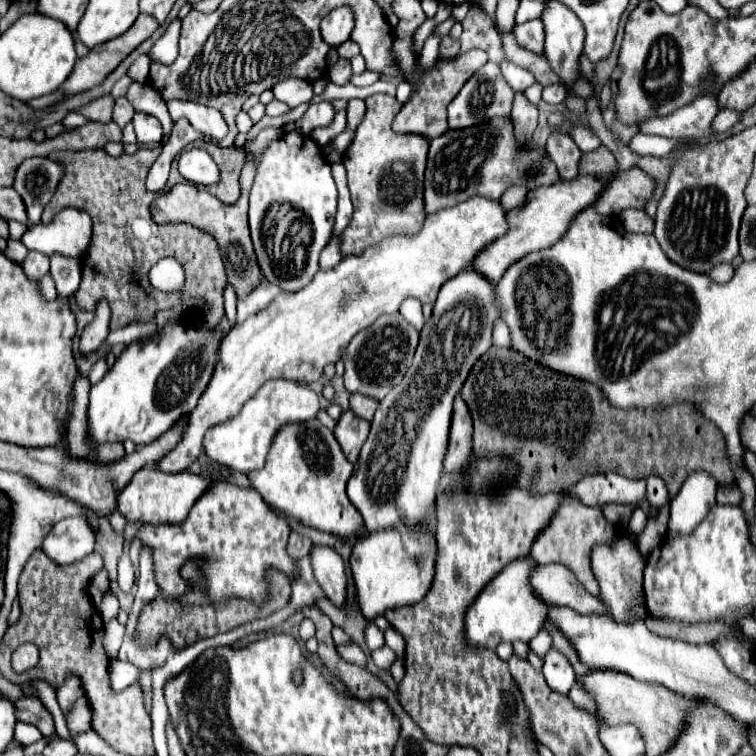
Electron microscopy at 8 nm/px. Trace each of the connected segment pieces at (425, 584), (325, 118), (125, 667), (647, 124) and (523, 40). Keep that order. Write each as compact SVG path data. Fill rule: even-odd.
M398 523L390 529L374 531L362 537L350 555L350 567L356 583L356 595L366 619L384 615L388 609L414 605L424 599L434 579L436 565L436 539L424 525Z
M326 101L312 103L308 107L308 111L294 125L290 125L290 131L304 131L304 135L308 135L314 127L324 127L332 119L334 119L334 111L332 111L330 103L326 103Z
M114 661L110 663L110 687L120 693L124 691L128 685L132 685L138 677L140 677L140 669L136 669L134 665L130 663L120 663L120 661Z
M700 95L690 105L670 113L668 117L652 117L640 125L642 133L656 133L662 137L688 137L692 141L712 137L710 123L718 113L716 95Z
M540 19L528 21L528 23L520 23L516 25L516 29L512 31L516 37L516 43L528 51L534 53L542 53L544 49L544 25Z

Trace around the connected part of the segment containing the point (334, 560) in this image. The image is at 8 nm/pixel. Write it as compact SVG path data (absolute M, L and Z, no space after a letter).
M314 545L310 557L312 557L314 575L322 591L326 593L326 597L332 601L334 607L342 609L346 605L346 587L348 587L342 557L334 549L324 545Z

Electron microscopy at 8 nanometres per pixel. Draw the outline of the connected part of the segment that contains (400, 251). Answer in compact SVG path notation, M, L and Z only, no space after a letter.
M480 195L458 203L456 207L446 207L444 211L426 215L424 227L416 235L392 235L378 243L376 247L370 247L362 255L344 257L336 267L332 269L320 269L312 283L296 293L280 293L276 299L260 313L248 317L242 325L234 325L220 347L220 361L216 365L216 371L212 375L212 381L204 395L200 397L198 407L190 415L188 431L184 433L184 439L176 445L176 449L162 459L158 465L164 473L180 473L188 469L198 455L202 453L202 437L208 431L210 425L222 423L234 415L240 413L244 403L260 389L262 383L270 379L290 379L298 383L314 383L322 377L322 369L328 363L336 363L340 359L340 353L350 343L352 335L358 331L370 327L380 315L392 315L400 309L400 303L408 297L418 299L424 303L434 303L440 287L456 277L462 269L472 267L472 261L476 255L488 247L492 241L502 237L508 231L506 211L502 209L500 201L484 199Z

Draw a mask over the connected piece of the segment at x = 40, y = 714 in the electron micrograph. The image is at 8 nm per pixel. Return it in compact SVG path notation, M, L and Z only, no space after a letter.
M24 697L16 701L16 719L36 725L44 737L54 733L54 719L50 711L42 705L42 701L36 697Z

